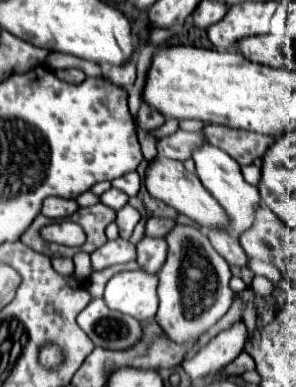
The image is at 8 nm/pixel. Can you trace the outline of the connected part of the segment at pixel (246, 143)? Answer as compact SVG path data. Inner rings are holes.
M207 124L203 134L213 146L225 150L231 158L235 158L241 166L251 164L255 158L261 158L265 150L273 144L273 138L265 138L259 134L245 134L243 130L225 130L225 126Z

